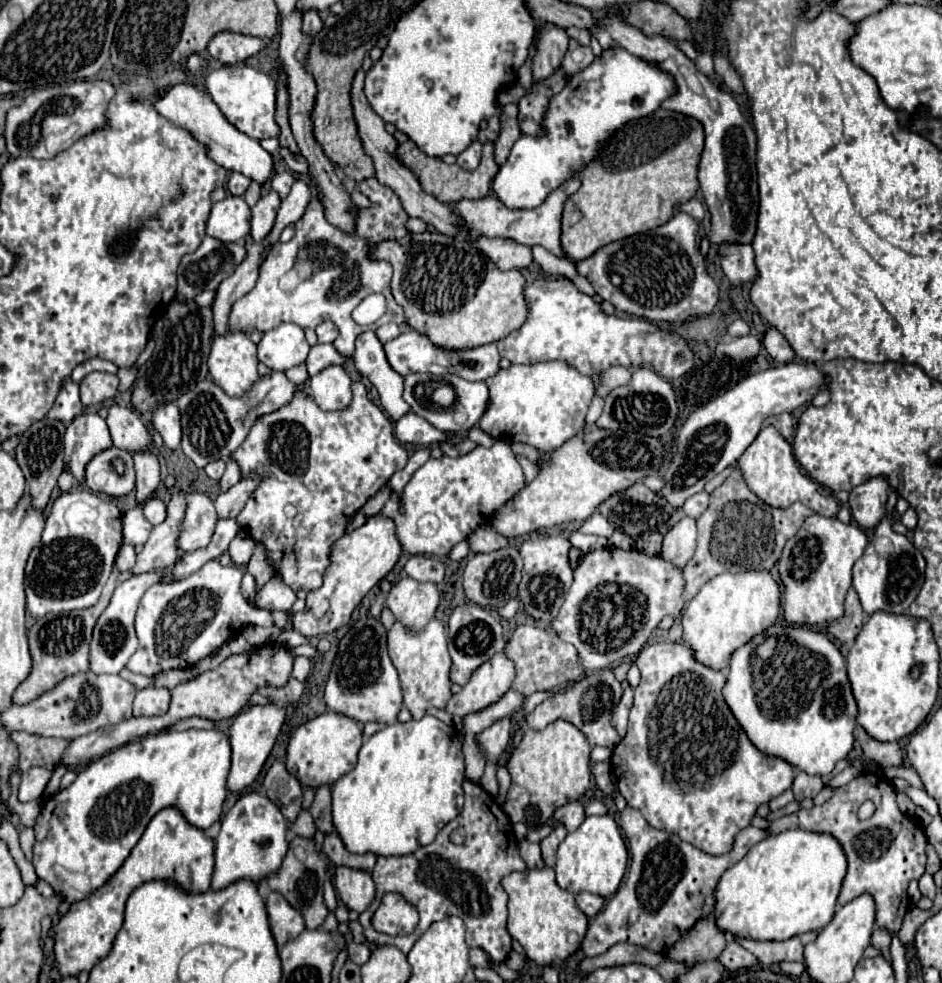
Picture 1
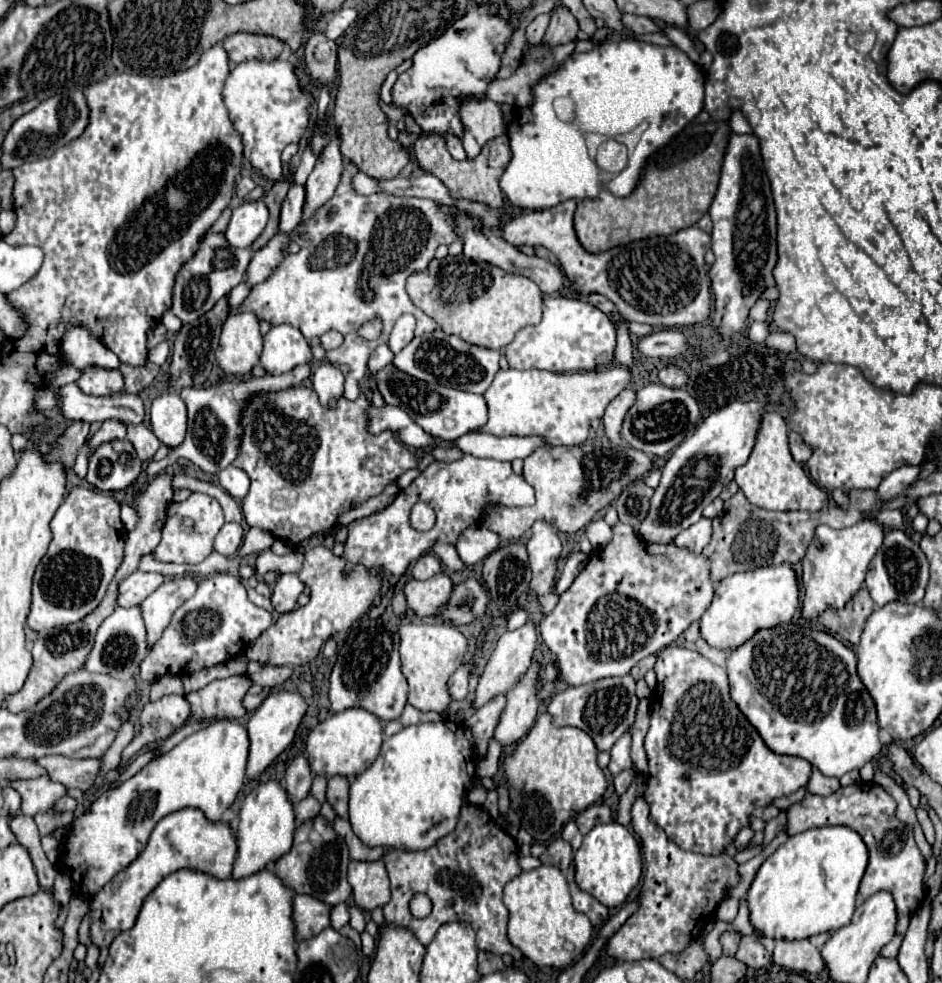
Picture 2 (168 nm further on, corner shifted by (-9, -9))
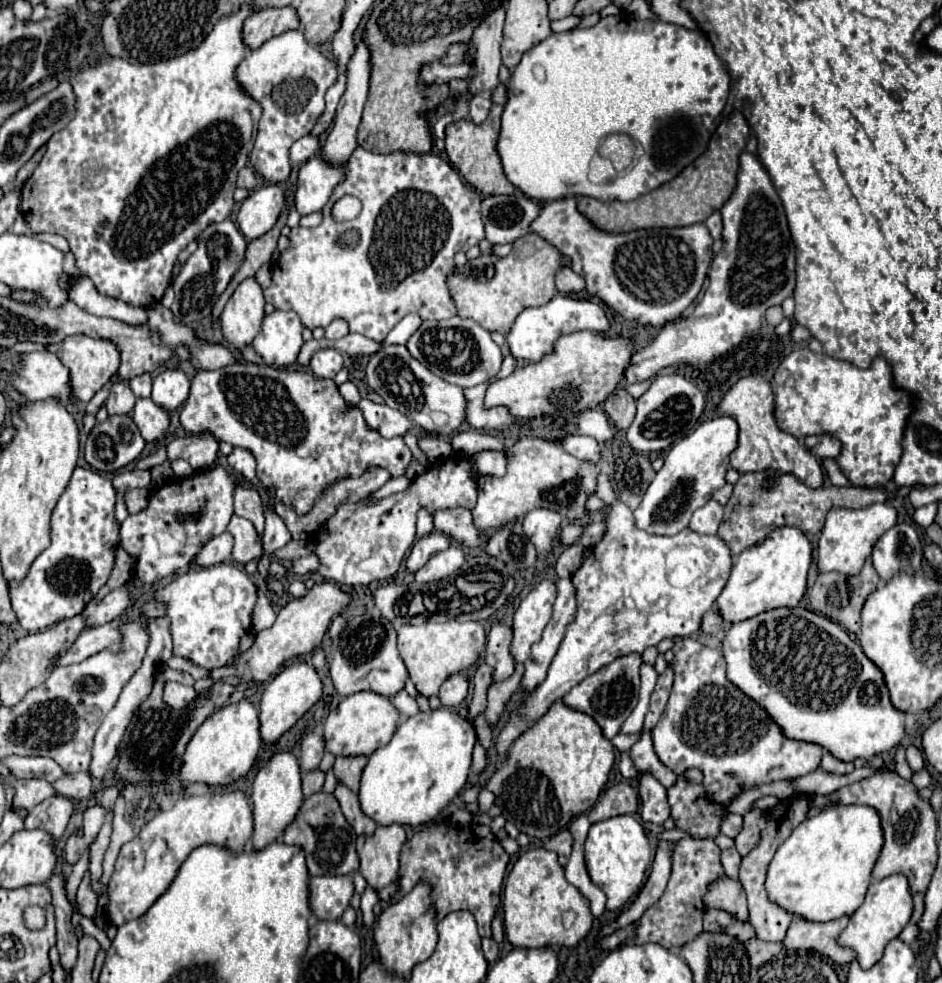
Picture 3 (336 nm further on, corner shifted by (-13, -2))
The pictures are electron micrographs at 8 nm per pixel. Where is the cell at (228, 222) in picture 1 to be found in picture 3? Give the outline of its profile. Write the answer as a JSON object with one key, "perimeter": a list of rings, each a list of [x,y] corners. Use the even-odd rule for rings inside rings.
{"perimeter":[[[280,184],[262,186],[260,190],[252,192],[242,202],[238,212],[238,226],[242,234],[248,240],[254,240],[266,234],[282,214],[284,204],[286,204],[286,192]]]}

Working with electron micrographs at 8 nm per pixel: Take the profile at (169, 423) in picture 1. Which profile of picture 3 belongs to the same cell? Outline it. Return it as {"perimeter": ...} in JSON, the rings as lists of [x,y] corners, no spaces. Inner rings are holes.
{"perimeter":[[[168,368],[156,376],[152,386],[152,400],[158,406],[164,406],[168,412],[172,412],[186,402],[188,390],[190,390],[188,376],[180,368]]]}

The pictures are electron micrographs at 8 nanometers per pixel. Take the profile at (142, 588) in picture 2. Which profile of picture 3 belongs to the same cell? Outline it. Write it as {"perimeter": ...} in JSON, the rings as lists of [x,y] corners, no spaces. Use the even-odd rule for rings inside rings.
{"perimeter":[[[126,586],[112,590],[100,602],[96,602],[96,600],[88,602],[86,608],[82,610],[82,618],[86,618],[86,628],[94,628],[94,626],[102,626],[106,622],[112,622],[126,608],[130,608],[130,604],[132,604],[130,590],[126,590]]]}

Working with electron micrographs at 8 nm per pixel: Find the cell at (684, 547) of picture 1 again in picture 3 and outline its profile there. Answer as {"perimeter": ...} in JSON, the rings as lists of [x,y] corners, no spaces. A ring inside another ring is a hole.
{"perimeter":[[[708,500],[702,508],[698,508],[692,514],[690,530],[700,532],[700,534],[716,534],[722,522],[722,514],[724,514],[724,506],[714,500]]]}

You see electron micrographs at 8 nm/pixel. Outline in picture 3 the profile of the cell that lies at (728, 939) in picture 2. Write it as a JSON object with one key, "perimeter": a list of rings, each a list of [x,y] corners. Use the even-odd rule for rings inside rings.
{"perimeter":[[[728,876],[714,880],[704,894],[706,908],[720,908],[734,914],[738,920],[748,920],[746,892],[742,890],[740,880],[732,880]]]}

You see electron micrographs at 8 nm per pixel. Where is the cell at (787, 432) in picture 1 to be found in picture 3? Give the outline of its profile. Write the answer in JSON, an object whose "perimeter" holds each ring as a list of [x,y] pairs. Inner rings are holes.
{"perimeter":[[[820,434],[820,436],[806,436],[804,444],[820,458],[836,458],[842,450],[842,442],[830,434]]]}

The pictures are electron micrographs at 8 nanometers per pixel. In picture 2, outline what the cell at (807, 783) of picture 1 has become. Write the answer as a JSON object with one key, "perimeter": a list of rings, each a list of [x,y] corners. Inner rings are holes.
{"perimeter":[[[812,769],[812,777],[808,781],[808,793],[812,795],[820,795],[820,797],[828,797],[834,791],[840,789],[840,783],[836,777],[824,777],[818,769]]]}

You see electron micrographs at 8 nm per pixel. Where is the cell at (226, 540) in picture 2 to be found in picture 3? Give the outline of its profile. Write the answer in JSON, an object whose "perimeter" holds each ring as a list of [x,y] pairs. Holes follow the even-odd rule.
{"perimeter":[[[228,532],[212,538],[210,542],[206,542],[206,546],[202,546],[202,550],[198,550],[192,566],[206,568],[206,566],[214,566],[214,564],[228,560],[230,552],[232,552],[232,544],[234,544],[234,540]]]}

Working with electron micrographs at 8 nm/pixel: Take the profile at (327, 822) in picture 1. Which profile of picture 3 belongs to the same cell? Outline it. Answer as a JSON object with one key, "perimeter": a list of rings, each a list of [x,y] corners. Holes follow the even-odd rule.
{"perimeter":[[[338,756],[334,764],[334,774],[338,782],[346,784],[352,792],[358,792],[360,776],[366,762],[368,762],[368,756]]]}

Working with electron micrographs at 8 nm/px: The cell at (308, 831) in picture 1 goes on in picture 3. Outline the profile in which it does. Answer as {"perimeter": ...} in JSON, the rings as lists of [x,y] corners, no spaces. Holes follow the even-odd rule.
{"perimeter":[[[320,768],[302,774],[302,788],[304,788],[304,796],[310,796],[310,794],[322,790],[322,786],[324,786],[324,772],[322,772]]]}

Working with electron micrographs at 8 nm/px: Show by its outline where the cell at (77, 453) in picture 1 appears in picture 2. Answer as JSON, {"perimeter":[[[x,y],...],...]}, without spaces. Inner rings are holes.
{"perimeter":[[[104,421],[100,431],[96,431],[94,435],[90,435],[86,439],[88,447],[90,447],[90,453],[94,449],[98,449],[98,445],[106,443],[106,441],[114,441],[114,439],[126,439],[126,425],[122,425],[120,421]]]}

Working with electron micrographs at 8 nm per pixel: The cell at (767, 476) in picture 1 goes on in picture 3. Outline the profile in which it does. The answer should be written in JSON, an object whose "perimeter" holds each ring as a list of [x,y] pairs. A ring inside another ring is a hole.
{"perimeter":[[[760,374],[740,378],[722,396],[716,412],[720,416],[730,416],[738,422],[738,446],[730,454],[730,466],[738,472],[754,472],[754,470],[766,470],[766,468],[782,470],[798,476],[810,488],[822,486],[824,472],[818,458],[798,438],[778,428],[772,410],[774,410],[774,394],[772,394],[770,382]]]}

